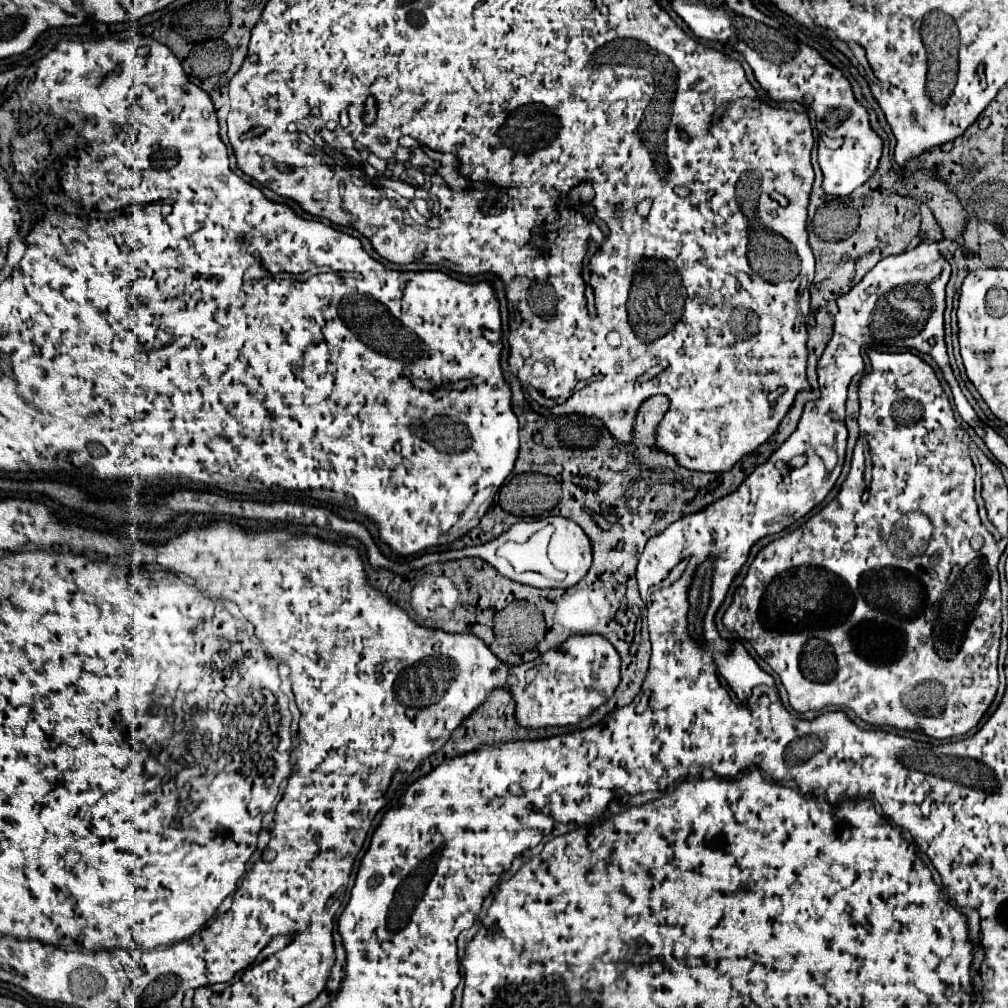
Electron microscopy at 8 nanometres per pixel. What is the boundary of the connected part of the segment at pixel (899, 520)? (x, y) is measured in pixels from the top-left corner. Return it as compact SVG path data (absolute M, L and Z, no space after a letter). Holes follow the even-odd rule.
M875 349L867 351L871 359L871 371L865 373L859 381L859 429L865 433L871 459L873 459L873 479L869 485L869 499L863 503L861 495L865 493L864 440L860 438L855 446L851 467L847 479L841 486L838 495L817 515L813 515L807 523L803 523L793 533L769 543L759 551L747 577L743 579L743 601L733 601L727 609L723 623L729 631L733 631L739 639L753 645L757 655L781 677L789 693L789 703L795 711L805 713L811 709L823 709L825 705L849 707L869 725L893 725L899 729L921 729L925 735L935 739L947 739L955 735L965 735L973 729L989 705L993 703L999 687L998 655L1001 641L1001 589L997 561L1005 549L1005 539L1001 543L985 531L981 525L977 503L975 503L975 468L969 454L969 447L957 439L955 429L959 423L951 411L951 403L933 371L923 359L915 353L881 353ZM979 533L984 539L984 545L979 551L971 547L971 537ZM907 539L919 539L921 545L907 543Z

